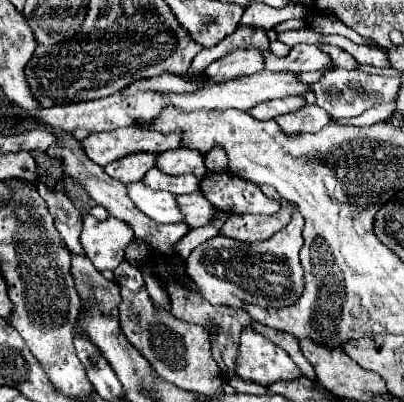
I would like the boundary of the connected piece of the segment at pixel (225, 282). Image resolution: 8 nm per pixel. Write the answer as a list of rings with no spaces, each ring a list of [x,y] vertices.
[[[294,208],[292,222],[276,232],[272,238],[246,244],[234,238],[216,236],[192,250],[186,260],[186,274],[198,284],[200,294],[210,304],[224,304],[234,308],[244,308],[246,304],[258,304],[262,308],[286,308],[298,302],[304,290],[304,270],[298,258],[302,248],[304,218]]]

